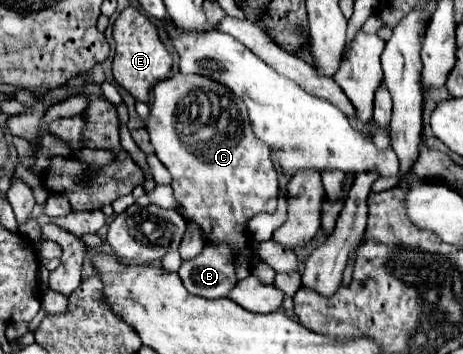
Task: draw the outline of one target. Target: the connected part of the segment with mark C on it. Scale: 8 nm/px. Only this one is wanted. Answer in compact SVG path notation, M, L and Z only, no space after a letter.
M174 75L170 79L160 81L154 87L154 105L152 115L146 121L146 129L150 133L152 127L152 147L158 159L172 175L174 199L182 209L182 217L190 223L196 223L202 231L206 243L226 243L232 253L232 265L236 269L238 279L246 279L250 275L250 255L248 247L252 237L248 231L248 221L258 213L274 213L278 201L278 171L272 163L268 147L262 141L252 137L252 127L248 119L248 111L244 101L236 97L230 89L216 81L208 81L206 77L196 75Z

